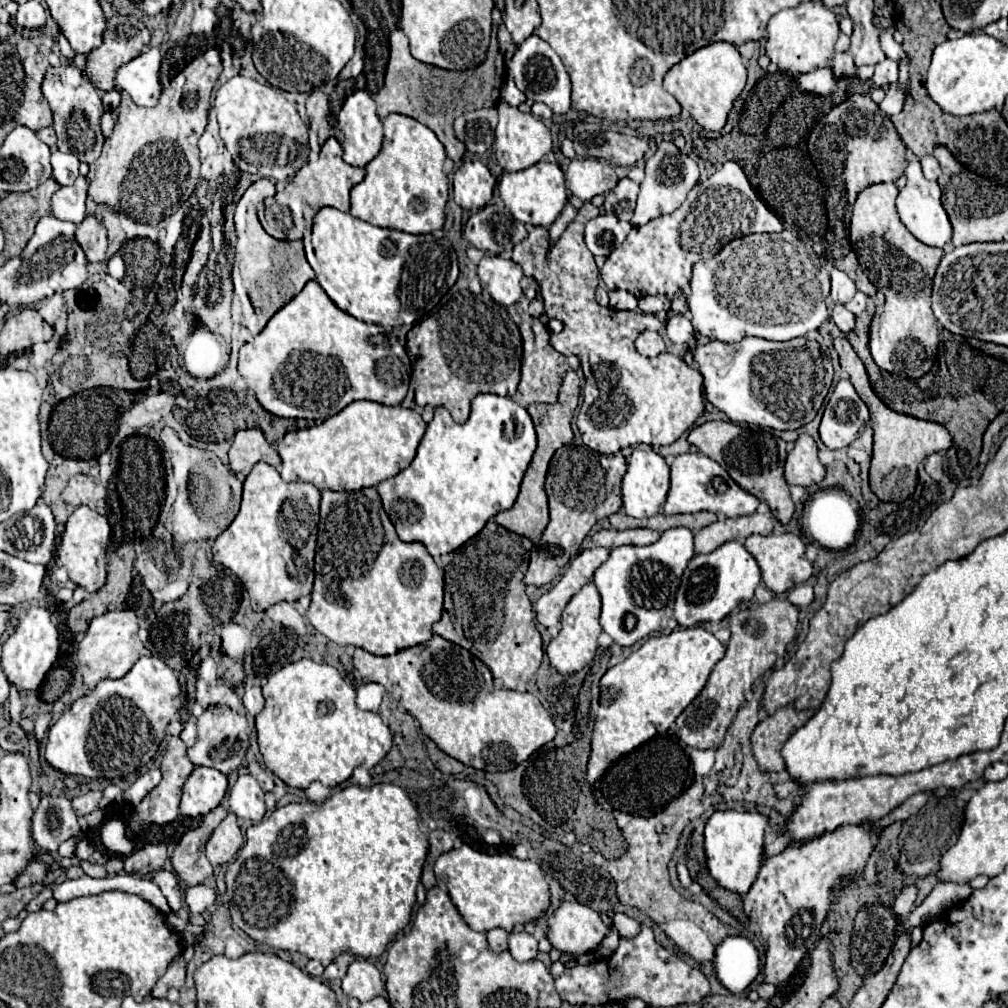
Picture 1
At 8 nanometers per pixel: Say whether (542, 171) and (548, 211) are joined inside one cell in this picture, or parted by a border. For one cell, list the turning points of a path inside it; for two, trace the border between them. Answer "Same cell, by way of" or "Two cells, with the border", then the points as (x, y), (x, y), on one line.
Same cell, by way of (543, 191)

